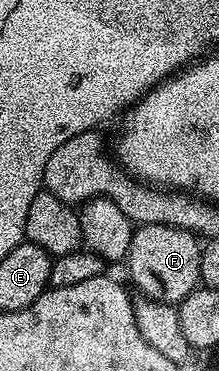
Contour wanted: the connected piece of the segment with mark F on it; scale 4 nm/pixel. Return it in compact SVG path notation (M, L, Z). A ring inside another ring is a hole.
M148 224L135 229L124 266L130 269L130 278L135 286L133 289L138 289L141 297L179 304L199 285L201 252L199 239L190 231L164 224Z

